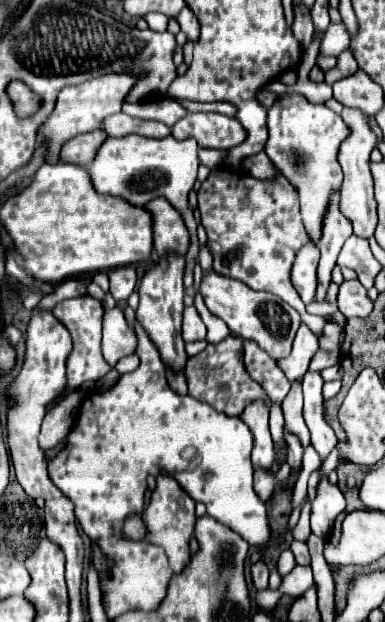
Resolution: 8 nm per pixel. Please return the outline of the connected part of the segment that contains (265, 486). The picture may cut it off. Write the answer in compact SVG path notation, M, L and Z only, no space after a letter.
M259 468L259 470L255 470L255 482L257 482L257 496L265 502L275 488L275 480L267 474L267 470Z

